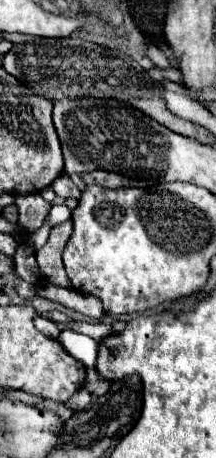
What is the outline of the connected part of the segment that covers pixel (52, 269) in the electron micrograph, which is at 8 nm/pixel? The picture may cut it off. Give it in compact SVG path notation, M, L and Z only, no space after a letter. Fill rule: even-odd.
M71 221L55 225L51 229L51 235L49 235L49 241L45 243L45 247L35 251L43 279L51 281L55 285L61 285L61 287L69 287L69 289L71 289L71 285L69 285L63 261L61 261L61 255L63 255L63 249L65 249L65 243L67 243L71 231L73 231Z

